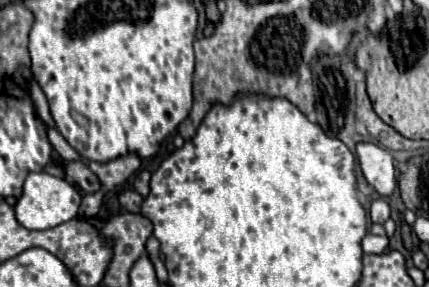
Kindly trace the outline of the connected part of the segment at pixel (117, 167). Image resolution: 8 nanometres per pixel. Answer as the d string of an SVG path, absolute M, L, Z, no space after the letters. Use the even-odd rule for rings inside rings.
M128 155L128 157L118 157L114 161L108 163L90 163L90 169L98 175L100 183L102 183L102 193L114 189L116 185L122 185L124 181L128 181L128 177L140 167L140 159L136 155Z

